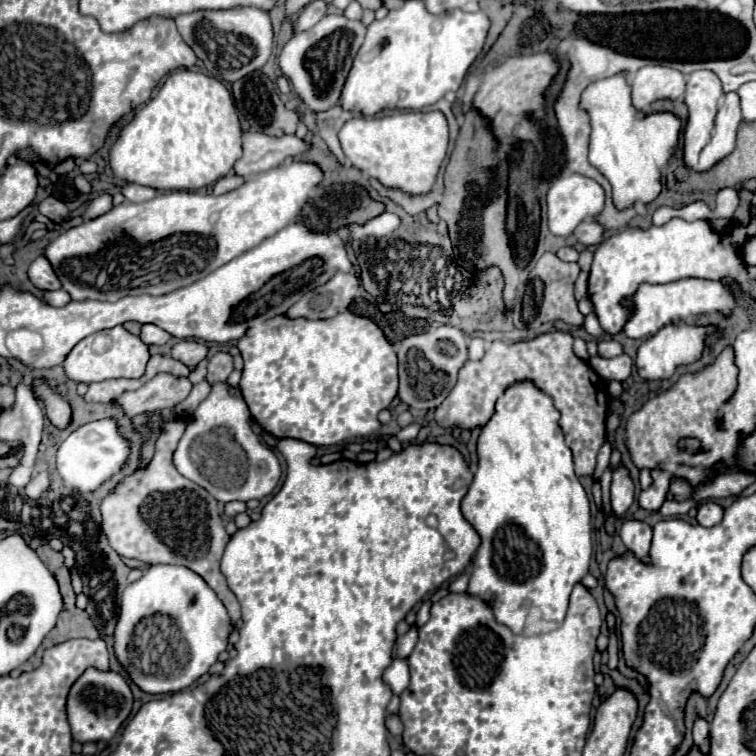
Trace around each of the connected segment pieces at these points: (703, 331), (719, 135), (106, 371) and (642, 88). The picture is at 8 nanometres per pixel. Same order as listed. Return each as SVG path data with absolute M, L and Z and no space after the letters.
M689 321L665 325L655 335L651 335L647 341L641 343L641 347L637 351L637 359L635 359L639 375L643 379L649 379L649 381L661 381L661 379L673 377L677 367L691 365L691 363L701 359L707 337L717 333L717 331L719 331L717 325L695 325L695 323L689 323Z
M729 91L723 95L715 119L715 129L709 145L701 151L699 167L697 171L711 169L717 161L721 161L725 155L729 155L735 147L735 131L741 123L741 99L735 91Z
M113 327L109 331L99 331L89 337L85 337L81 343L73 347L73 351L67 355L63 369L69 379L73 381L83 381L83 383L97 383L97 381L107 381L107 379L139 379L145 375L145 367L151 359L149 345L145 345L137 335L131 335L125 331L125 327Z
M647 65L631 79L633 105L647 109L657 99L679 99L685 93L685 75L665 65Z

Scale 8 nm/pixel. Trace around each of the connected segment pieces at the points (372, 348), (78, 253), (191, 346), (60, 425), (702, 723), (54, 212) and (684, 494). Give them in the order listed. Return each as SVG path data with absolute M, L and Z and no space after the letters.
M343 311L337 317L319 321L277 315L261 325L249 327L247 333L237 341L237 347L245 361L239 383L241 395L253 419L279 439L293 437L323 447L367 437L381 427L377 413L385 409L397 393L397 357L391 343L371 319L353 315L351 311Z
M293 161L289 165L275 167L257 177L251 177L239 189L219 197L205 191L167 191L143 203L123 201L99 217L63 231L53 243L45 247L43 255L51 263L63 289L71 295L73 301L117 301L127 295L165 295L203 279L207 273L257 247L263 239L293 223L305 205L309 191L321 181L321 177L323 173L317 165Z
M181 341L171 349L171 355L179 361L183 361L187 367L197 367L199 361L207 359L207 345L205 343L195 343L195 341Z
M33 379L33 395L39 401L43 401L45 411L47 411L47 419L57 429L67 429L71 425L71 419L73 419L71 403L61 393L51 389L45 379Z
M697 717L693 723L693 741L703 753L707 753L707 737L709 737L709 723L703 717Z
M49 196L45 201L39 203L39 211L47 217L51 217L55 223L63 223L69 217L69 209L59 198Z
M673 481L673 487L671 487L671 493L675 495L675 499L677 501L681 501L681 499L687 499L687 497L691 497L691 487L685 483L685 481Z

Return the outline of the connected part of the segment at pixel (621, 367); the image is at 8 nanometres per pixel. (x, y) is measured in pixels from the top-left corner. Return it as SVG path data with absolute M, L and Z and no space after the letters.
M619 355L613 359L605 359L605 357L591 357L589 365L607 381L625 381L631 375L631 357L629 355Z

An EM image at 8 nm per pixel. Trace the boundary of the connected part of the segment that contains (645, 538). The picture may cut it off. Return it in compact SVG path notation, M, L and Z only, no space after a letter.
M625 521L621 531L619 531L625 547L643 563L649 563L649 549L651 549L651 539L653 539L653 531L647 523L641 521Z

